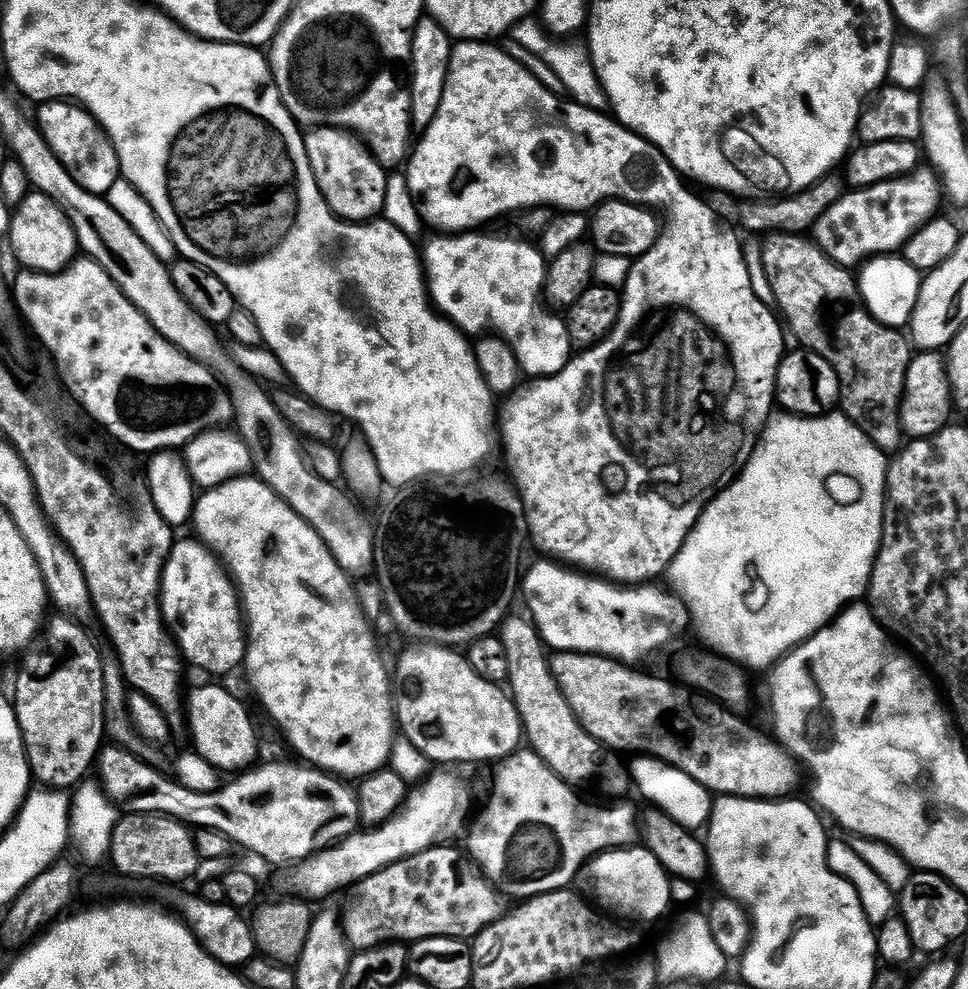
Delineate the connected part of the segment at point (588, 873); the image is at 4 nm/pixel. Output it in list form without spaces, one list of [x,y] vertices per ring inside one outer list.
[[[636,847],[617,848],[600,853],[596,859],[584,865],[578,877],[578,884],[585,888],[583,891],[601,909],[609,913],[617,912],[617,914],[612,913],[617,917],[629,916],[632,920],[656,920],[672,904],[670,894],[672,880],[655,852],[647,847],[644,847],[645,849]]]

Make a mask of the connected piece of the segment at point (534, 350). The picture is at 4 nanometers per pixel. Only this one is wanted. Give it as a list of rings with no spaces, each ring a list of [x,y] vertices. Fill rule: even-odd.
[[[476,230],[467,234],[444,234],[439,237],[441,240],[430,241],[425,252],[423,249],[422,264],[426,269],[426,283],[433,305],[465,334],[484,334],[491,329],[495,335],[503,336],[520,359],[521,369],[527,375],[529,372],[529,377],[556,376],[568,365],[574,349],[567,323],[563,319],[555,320],[552,316],[540,313],[546,275],[544,253],[532,242],[523,242],[518,238],[495,240],[492,236],[480,234]]]

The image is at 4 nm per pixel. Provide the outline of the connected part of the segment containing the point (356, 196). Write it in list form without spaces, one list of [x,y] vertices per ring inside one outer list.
[[[336,128],[309,131],[304,145],[322,198],[334,215],[349,222],[372,222],[384,211],[389,173],[351,133]]]

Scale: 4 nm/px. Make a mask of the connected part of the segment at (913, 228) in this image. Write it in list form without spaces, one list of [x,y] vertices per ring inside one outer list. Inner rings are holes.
[[[917,167],[915,171],[909,172],[907,176],[900,176],[897,180],[845,191],[839,202],[830,206],[830,210],[826,210],[826,214],[822,214],[822,218],[815,224],[815,246],[820,248],[832,263],[849,270],[863,265],[869,258],[899,253],[908,243],[908,239],[939,213],[936,211],[940,208],[940,196],[942,200],[942,180],[931,167],[924,167]]]

